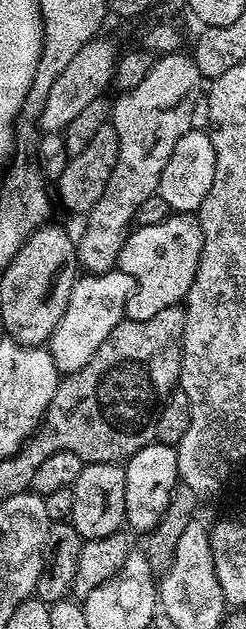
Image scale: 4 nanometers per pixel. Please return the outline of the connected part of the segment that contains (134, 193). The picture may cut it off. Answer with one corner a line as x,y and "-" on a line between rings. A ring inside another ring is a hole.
162,54
139,85
116,96
111,122
119,133
119,157
111,181
103,189
103,197
84,216
85,232
75,243
78,264
94,276
104,275
118,266
125,239
134,226
133,218
138,218
147,197
158,194
163,169
175,145
179,145
179,137
194,130
193,114
197,102
203,99
203,76
194,58
181,54

